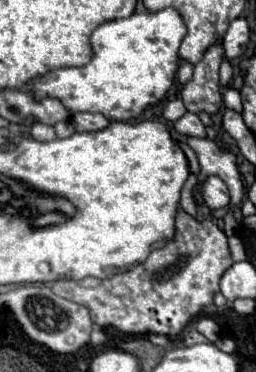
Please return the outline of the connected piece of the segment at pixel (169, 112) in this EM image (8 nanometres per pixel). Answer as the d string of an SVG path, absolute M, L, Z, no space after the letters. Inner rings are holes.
M175 99L175 101L167 103L167 107L163 109L163 117L169 119L169 121L177 121L177 119L181 119L185 113L187 113L187 109L185 109L185 105L183 105L181 99Z

